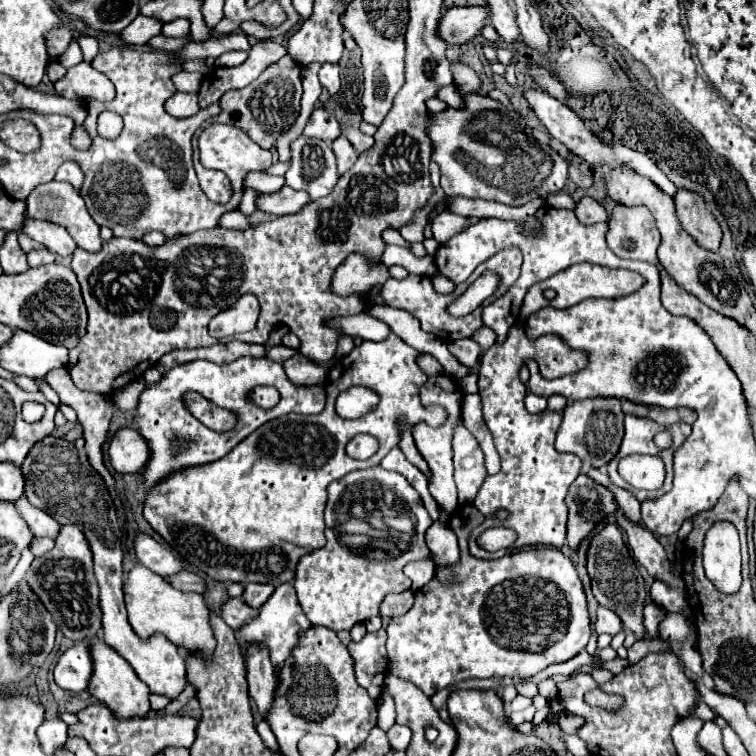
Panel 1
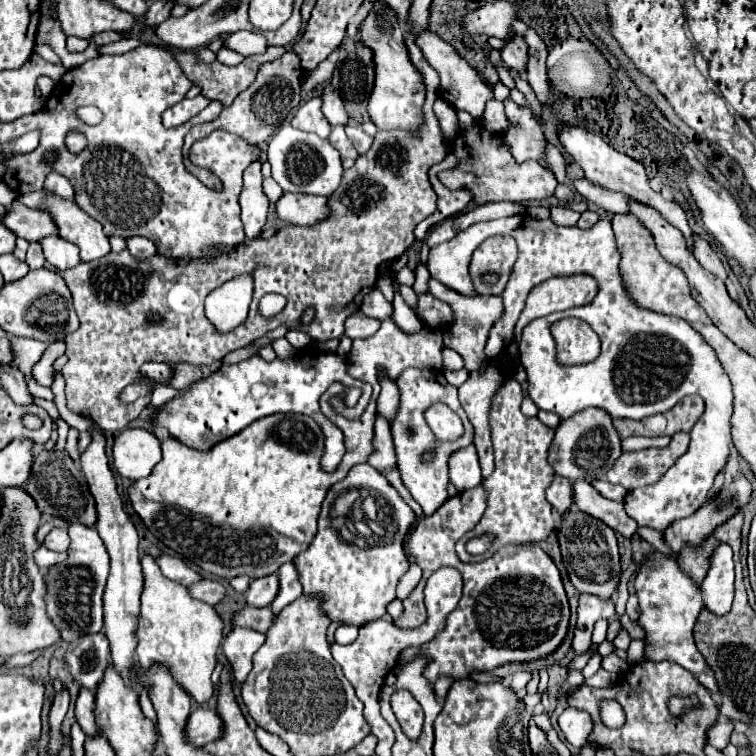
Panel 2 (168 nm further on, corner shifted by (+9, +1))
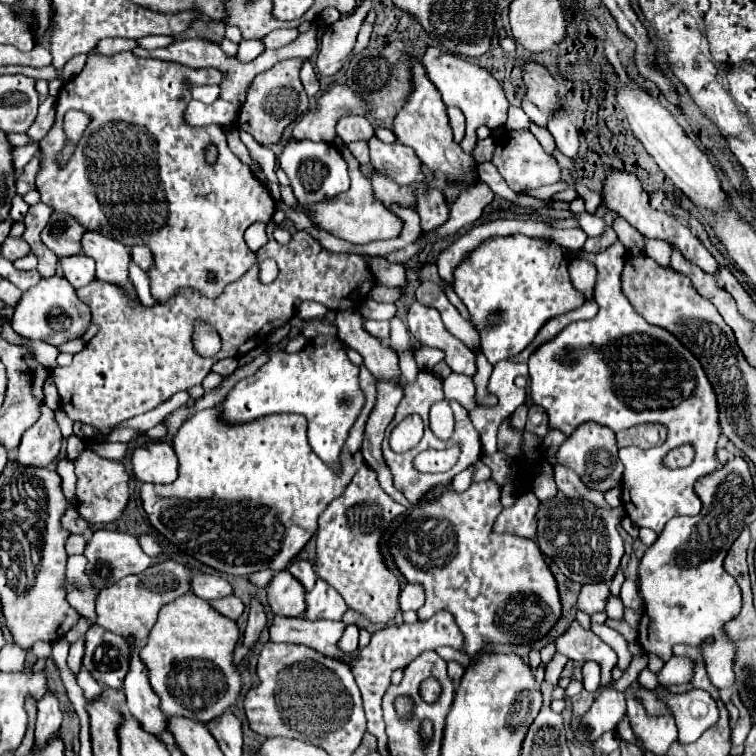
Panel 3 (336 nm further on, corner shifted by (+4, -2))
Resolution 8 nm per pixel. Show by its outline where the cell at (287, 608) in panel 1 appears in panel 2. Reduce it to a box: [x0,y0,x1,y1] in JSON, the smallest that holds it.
[269,562,301,614]

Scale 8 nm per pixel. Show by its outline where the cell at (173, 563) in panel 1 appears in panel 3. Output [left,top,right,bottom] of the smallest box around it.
[192,575,232,601]

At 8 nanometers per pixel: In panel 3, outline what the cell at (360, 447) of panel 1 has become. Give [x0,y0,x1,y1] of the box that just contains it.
[220,335,364,465]

